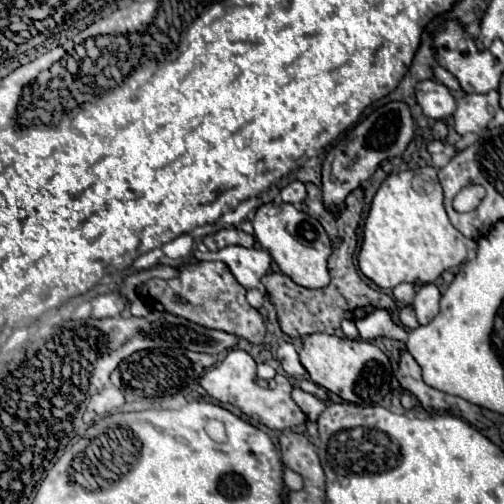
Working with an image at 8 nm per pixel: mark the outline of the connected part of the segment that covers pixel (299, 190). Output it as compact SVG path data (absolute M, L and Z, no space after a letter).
M294 180L288 186L284 186L280 194L282 194L282 200L288 204L300 204L306 198L306 190L300 180Z

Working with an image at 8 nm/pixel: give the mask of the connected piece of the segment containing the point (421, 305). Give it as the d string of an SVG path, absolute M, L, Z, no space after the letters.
M424 284L418 288L412 306L416 310L420 324L430 322L438 314L438 302L440 302L440 290L436 288L436 284Z

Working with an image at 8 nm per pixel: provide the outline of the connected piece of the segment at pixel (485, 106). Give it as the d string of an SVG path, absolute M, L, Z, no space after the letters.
M496 92L490 94L466 94L458 100L458 108L454 112L454 128L458 134L478 132L480 128L486 128L488 122L494 118L498 110L498 96Z

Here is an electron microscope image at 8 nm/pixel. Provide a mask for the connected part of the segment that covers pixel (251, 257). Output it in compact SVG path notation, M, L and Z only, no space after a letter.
M226 246L215 252L200 252L196 250L194 256L198 261L222 260L232 270L234 278L244 288L256 288L260 278L270 272L270 254L262 248L244 248L244 246Z

